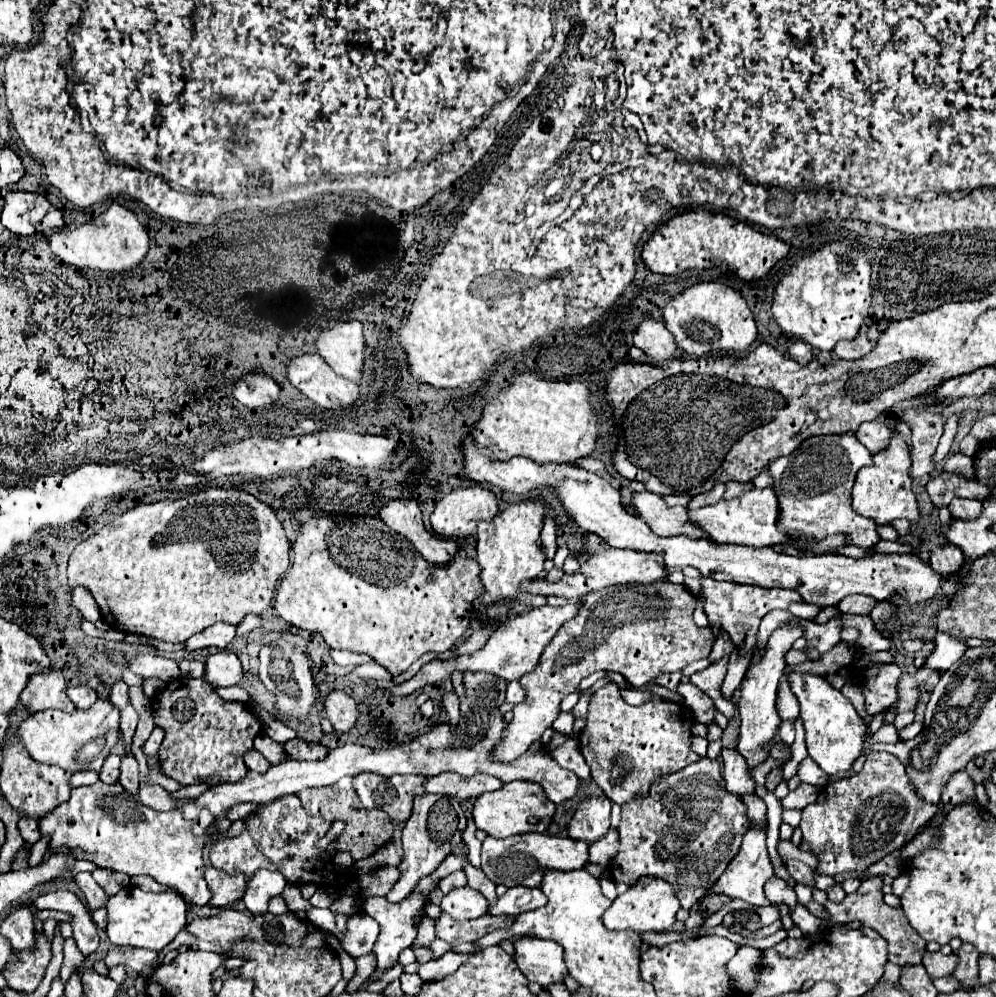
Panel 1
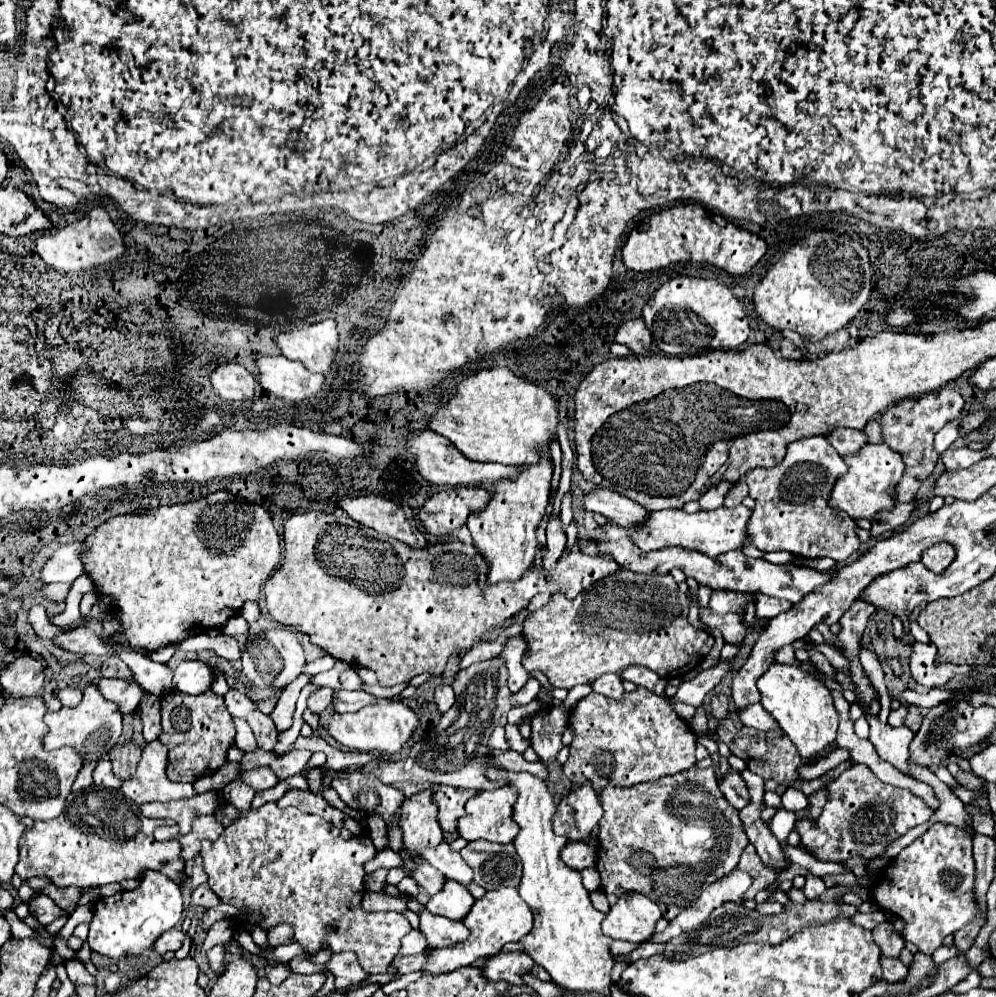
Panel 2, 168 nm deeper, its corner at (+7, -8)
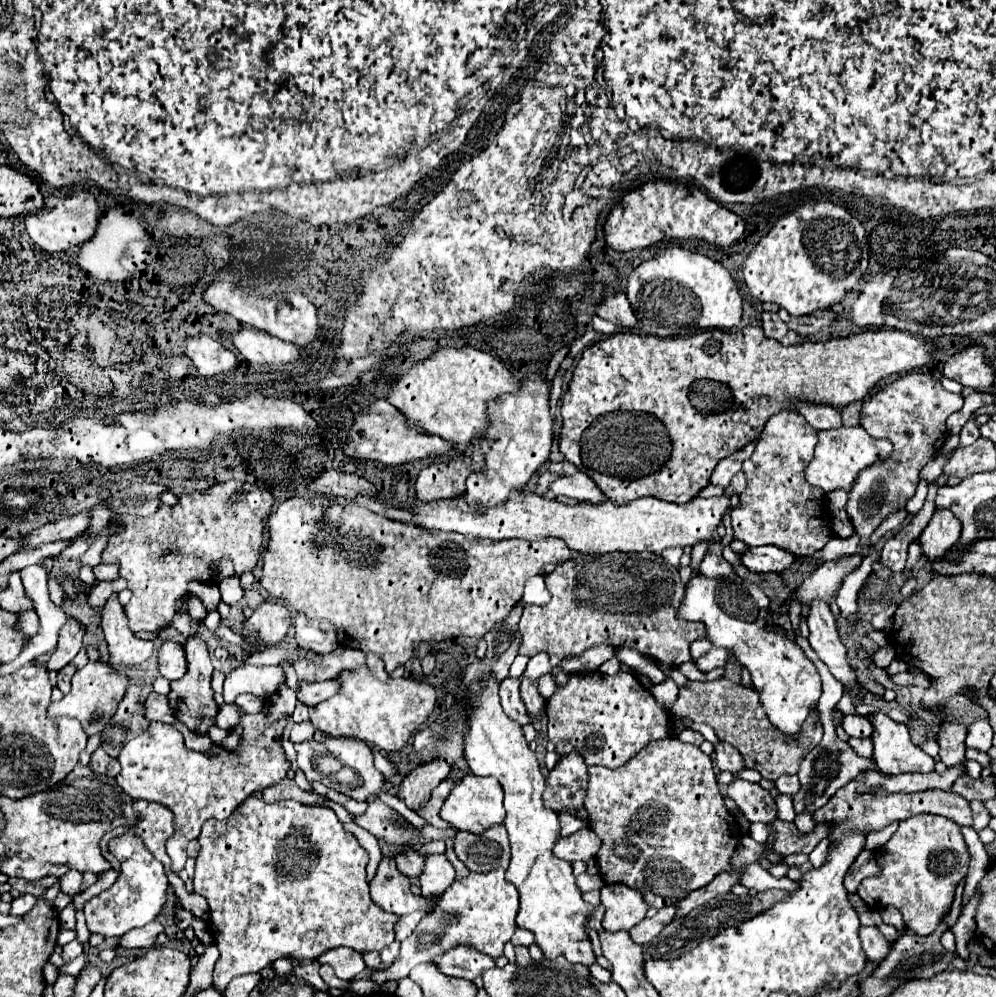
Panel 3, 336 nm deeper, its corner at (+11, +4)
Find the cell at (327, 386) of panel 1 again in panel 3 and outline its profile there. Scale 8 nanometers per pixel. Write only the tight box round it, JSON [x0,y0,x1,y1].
[233,328,301,364]

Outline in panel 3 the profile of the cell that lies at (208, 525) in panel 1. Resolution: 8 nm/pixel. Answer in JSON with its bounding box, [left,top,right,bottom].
[103,482,273,632]

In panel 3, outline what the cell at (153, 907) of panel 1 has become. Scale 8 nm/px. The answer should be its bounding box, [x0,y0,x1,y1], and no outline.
[83,832,169,938]

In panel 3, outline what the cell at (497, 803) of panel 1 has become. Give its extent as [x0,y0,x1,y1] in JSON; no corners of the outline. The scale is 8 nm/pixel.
[439,774,505,834]

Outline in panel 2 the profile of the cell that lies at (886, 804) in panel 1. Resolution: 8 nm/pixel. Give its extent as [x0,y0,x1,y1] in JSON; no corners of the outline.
[795,764,933,862]

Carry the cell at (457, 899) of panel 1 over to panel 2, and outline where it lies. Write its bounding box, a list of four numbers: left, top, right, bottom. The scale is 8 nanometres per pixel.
[425,880,475,922]

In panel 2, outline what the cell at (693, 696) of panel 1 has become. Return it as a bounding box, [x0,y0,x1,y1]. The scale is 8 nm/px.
[621,666,667,696]

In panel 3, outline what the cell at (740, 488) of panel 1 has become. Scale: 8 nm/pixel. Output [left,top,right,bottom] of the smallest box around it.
[725,472,745,496]

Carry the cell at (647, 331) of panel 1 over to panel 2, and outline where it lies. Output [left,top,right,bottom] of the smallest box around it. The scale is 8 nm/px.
[615,320,655,356]

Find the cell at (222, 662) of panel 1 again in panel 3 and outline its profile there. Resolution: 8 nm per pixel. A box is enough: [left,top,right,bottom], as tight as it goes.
[157,640,185,680]

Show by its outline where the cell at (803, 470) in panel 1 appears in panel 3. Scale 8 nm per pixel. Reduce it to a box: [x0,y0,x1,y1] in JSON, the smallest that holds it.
[731,410,833,556]

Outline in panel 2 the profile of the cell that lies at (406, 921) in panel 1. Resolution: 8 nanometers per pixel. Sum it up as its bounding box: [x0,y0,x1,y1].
[361,892,409,912]

